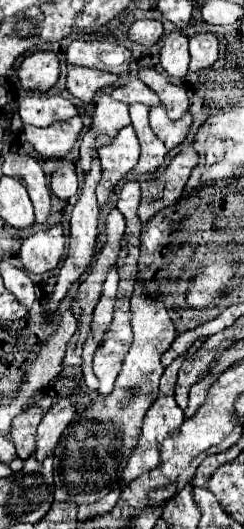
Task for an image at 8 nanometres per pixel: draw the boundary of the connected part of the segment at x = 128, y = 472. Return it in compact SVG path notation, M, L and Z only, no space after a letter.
M178 357L178 359L172 361L172 365L168 365L168 367L164 369L164 375L162 375L162 379L160 379L160 393L158 393L158 399L152 403L152 407L148 409L148 413L146 413L146 417L144 417L142 433L140 433L138 443L136 443L136 447L134 447L130 459L128 459L126 469L124 469L122 491L126 489L126 485L130 485L132 479L140 477L142 473L148 473L148 471L156 469L156 467L162 463L162 461L160 461L160 449L158 449L158 447L162 445L162 441L166 441L166 437L176 435L178 429L180 429L182 423L184 423L184 411L182 411L182 409L176 405L176 401L174 401L176 375L178 375L178 369L180 369L180 365L182 365L184 359L186 359L186 357Z

